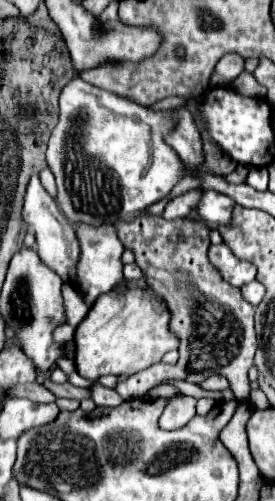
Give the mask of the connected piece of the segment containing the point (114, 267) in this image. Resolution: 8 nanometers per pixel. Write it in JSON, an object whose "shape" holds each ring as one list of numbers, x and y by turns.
{"shape":[[76,224,76,236,80,240,80,262,78,262,78,278,76,278,76,292,84,298,84,302,88,306,94,304,94,300,104,294,104,292,110,292,124,276,122,276,122,252,124,252,124,246,122,242,118,240,116,236,116,230,114,226,100,226,100,228,94,228,94,226,88,226,88,224]]}

